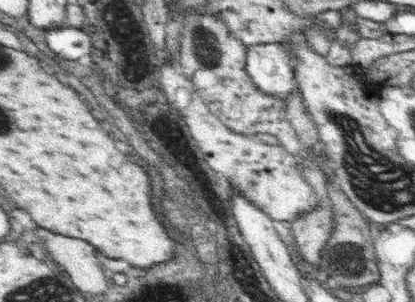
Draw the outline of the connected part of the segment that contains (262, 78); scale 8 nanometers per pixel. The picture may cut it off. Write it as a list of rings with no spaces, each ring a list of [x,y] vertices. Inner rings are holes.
[[[280,42],[247,46],[244,68],[262,93],[284,100],[296,91],[293,65]]]

